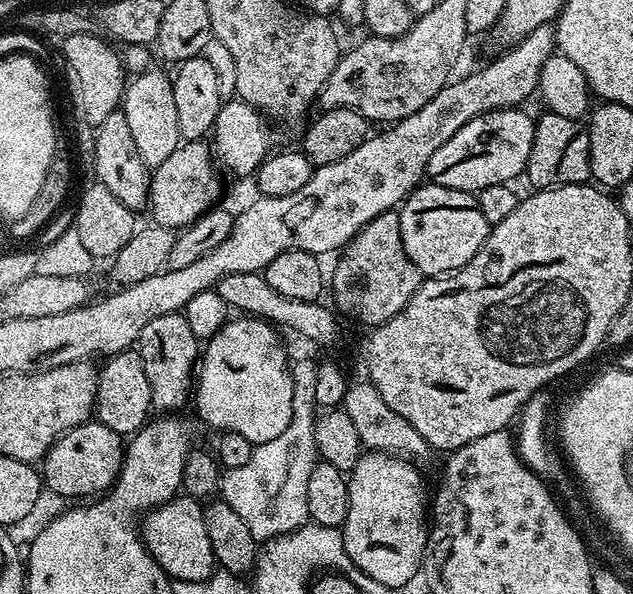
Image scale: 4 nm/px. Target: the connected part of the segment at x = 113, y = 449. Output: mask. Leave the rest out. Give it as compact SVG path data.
M90 421L81 423L53 442L53 448L45 454L43 460L43 483L57 495L73 499L76 495L97 497L108 492L117 474L121 472L121 463L125 459L125 447L122 436L115 434L107 425Z

